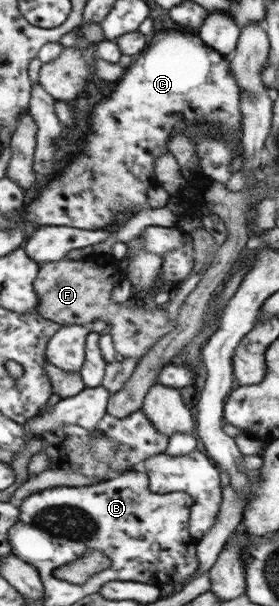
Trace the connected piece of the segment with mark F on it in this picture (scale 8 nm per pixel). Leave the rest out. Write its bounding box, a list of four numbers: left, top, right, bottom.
[34,259,177,358]

